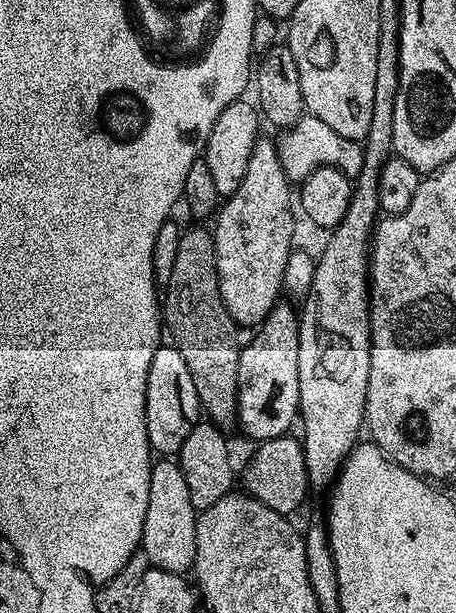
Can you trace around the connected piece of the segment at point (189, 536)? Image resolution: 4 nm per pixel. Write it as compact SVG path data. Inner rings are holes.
M158 458L153 461L148 486L148 514L144 518L141 551L145 552L153 567L160 570L186 574L193 569L196 558L196 522L198 512L192 506L192 498L188 498L188 482L184 482L184 474L180 466L170 458Z

